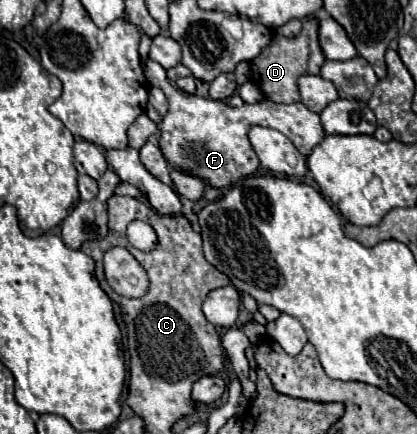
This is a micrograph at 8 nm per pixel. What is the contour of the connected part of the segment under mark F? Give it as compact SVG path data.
M144 59L142 67L150 85L160 87L168 99L168 111L158 123L158 131L160 131L158 143L164 159L172 169L208 181L210 187L224 189L258 171L260 165L256 165L256 153L248 143L248 129L254 125L270 127L284 133L304 157L308 157L312 149L324 139L320 117L310 109L306 109L300 101L284 105L284 103L274 103L264 99L252 105L244 103L240 109L232 109L224 101L204 99L198 95L188 97L184 91L176 89L168 81L166 69L162 69L158 63L150 59Z

